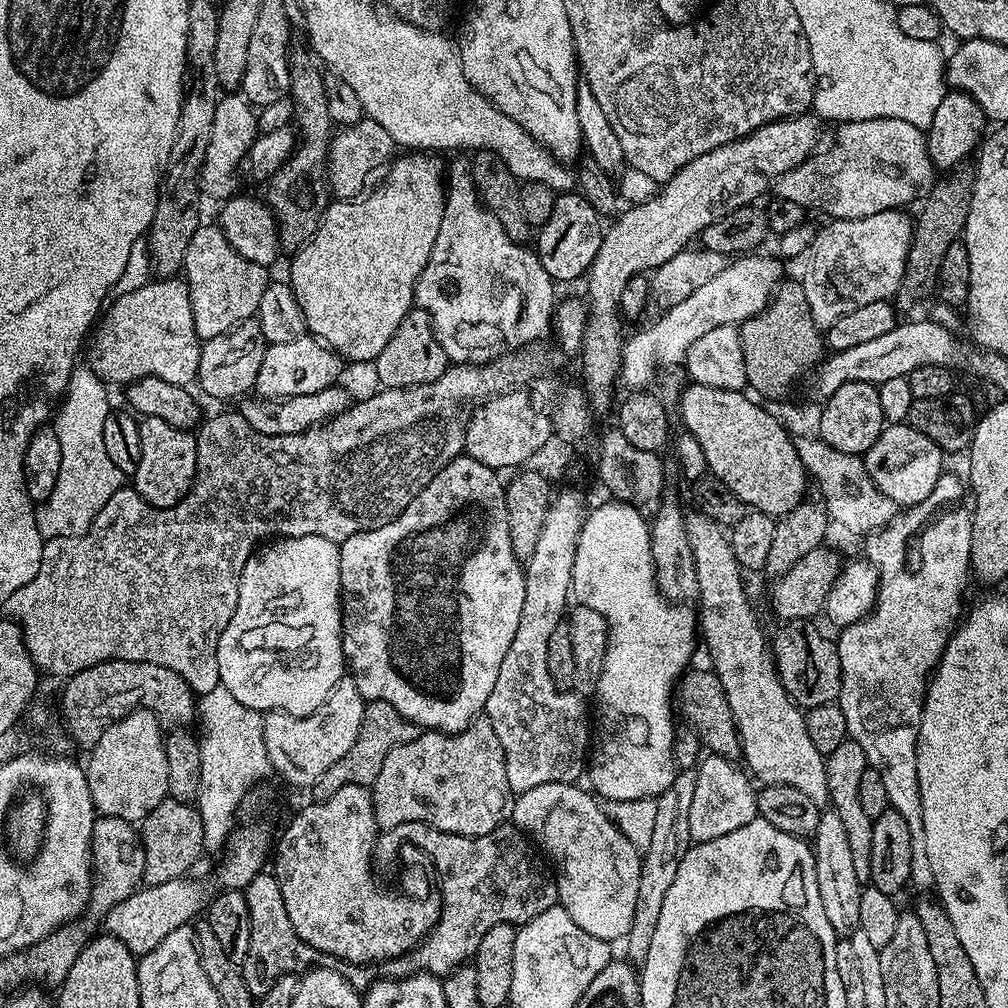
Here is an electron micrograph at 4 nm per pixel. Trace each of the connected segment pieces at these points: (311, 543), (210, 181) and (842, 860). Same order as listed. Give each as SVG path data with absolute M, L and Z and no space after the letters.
M285 536L265 543L242 570L234 618L218 638L220 686L261 714L314 714L346 674L341 615L337 541Z
M230 92L223 95L214 110L214 126L210 133L210 146L206 146L206 158L202 162L200 171L200 186L205 193L208 192L216 199L223 202L237 195L240 180L235 172L241 171L248 151L258 135L257 113L243 95Z
M831 808L825 809L819 818L818 830L812 837L813 856L815 858L815 878L819 884L819 898L825 907L826 918L834 927L837 937L848 938L859 929L859 903L861 902L862 881L855 873L851 857L850 841L842 818Z

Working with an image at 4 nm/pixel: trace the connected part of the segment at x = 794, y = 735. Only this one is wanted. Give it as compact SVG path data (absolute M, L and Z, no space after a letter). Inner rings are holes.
M692 510L685 515L684 529L690 542L692 557L696 563L698 574L698 626L702 631L702 644L708 647L712 655L711 667L718 682L722 682L722 690L726 690L726 702L730 702L730 714L734 714L736 729L740 735L740 750L747 771L761 785L785 784L794 786L794 790L802 790L802 794L810 797L815 804L824 806L829 803L828 783L826 782L825 753L810 742L810 734L806 730L805 713L788 697L788 691L780 685L780 677L776 674L776 666L770 651L769 641L764 640L764 632L760 629L760 620L748 601L748 592L744 589L744 576L740 564L734 558L732 541L721 525L715 524L706 514Z

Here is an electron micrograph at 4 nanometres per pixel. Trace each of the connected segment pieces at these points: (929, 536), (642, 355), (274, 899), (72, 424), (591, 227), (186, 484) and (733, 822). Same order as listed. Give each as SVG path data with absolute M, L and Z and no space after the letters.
M945 471L938 482L934 482L934 490L930 490L927 498L905 507L885 528L867 537L866 559L880 572L876 604L861 620L848 628L839 629L836 640L842 666L838 703L842 714L846 714L849 737L858 742L858 746L862 746L862 754L866 754L869 768L878 770L886 785L888 807L902 814L902 818L906 818L906 826L910 826L910 884L913 889L931 889L936 882L934 870L930 866L930 854L926 854L926 830L922 826L922 790L918 790L916 747L928 681L940 663L949 636L961 619L968 576L970 580L972 514L964 505L966 484L961 477L960 480L954 473Z
M745 254L733 259L724 267L722 274L714 274L706 286L698 286L690 298L682 298L682 302L671 305L657 324L650 325L645 332L636 332L633 336L631 333L624 345L619 383L624 383L628 390L647 389L662 364L683 365L690 346L709 330L731 324L739 326L759 314L782 280L779 262L760 255Z
M263 870L249 885L243 888L246 906L250 906L250 950L242 965L244 981L254 998L264 996L274 982L284 975L303 974L317 967L322 953L298 938L294 926L290 926L290 914L286 914L286 902L282 902L282 890L275 875Z
M80 364L73 369L64 399L52 420L62 451L58 481L50 498L36 508L36 525L44 539L80 536L92 525L102 506L123 487L124 477L107 455L102 439L102 427L112 411L107 390L107 385L91 367Z
M567 191L557 195L550 218L545 224L539 225L534 236L534 251L553 281L567 282L585 275L592 267L601 235L602 219L594 206L579 191Z
M162 418L140 420L142 458L138 458L138 470L134 487L147 504L155 508L169 508L178 503L192 489L196 477L196 438L189 429L170 426Z
M705 755L696 768L695 794L690 806L689 827L693 843L712 841L757 817L755 787L749 775L733 761L720 756Z

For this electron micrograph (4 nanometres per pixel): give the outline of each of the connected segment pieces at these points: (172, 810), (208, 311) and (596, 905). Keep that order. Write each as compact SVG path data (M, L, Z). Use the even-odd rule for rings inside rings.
M165 798L161 804L154 806L150 814L146 817L138 828L138 842L144 848L146 854L146 866L144 867L144 884L158 884L169 882L171 879L187 877L188 872L196 864L196 859L200 855L205 855L202 836L202 820L199 818L199 810L196 809L195 803L187 804L181 800Z
M204 222L201 223L198 230L194 230L194 238L190 238L190 246L186 246L186 258L184 259L182 276L190 290L190 306L194 310L194 330L200 335L201 341L218 338L218 334L226 334L231 328L241 324L242 321L255 317L256 311L258 310L258 302L262 302L262 294L270 282L268 272L269 269L265 265L259 264L258 262L250 262L246 258L242 258L242 254L238 254L238 250L234 250L234 246L230 246L230 242L226 242L226 234L222 234L222 230L215 223L208 224L208 222Z
M546 782L542 786L534 786L534 790L526 790L525 792L519 793L511 801L510 804L510 820L511 823L515 824L521 832L527 834L539 847L544 847L543 855L547 857L549 861L554 865L556 863L555 871L558 875L555 877L556 889L560 895L558 904L566 910L566 914L570 914L570 918L574 918L574 922L578 922L578 926L582 926L582 930L586 930L586 934L594 934L594 938L599 940L607 940L609 942L615 942L615 940L623 941L627 937L630 926L634 922L634 906L638 902L638 874L640 873L640 862L642 859L641 853L638 849L631 844L623 836L622 833L616 828L614 822L610 820L600 809L601 801L597 799L595 795L587 787L579 788L579 783L573 782L571 784L563 784L562 782Z

